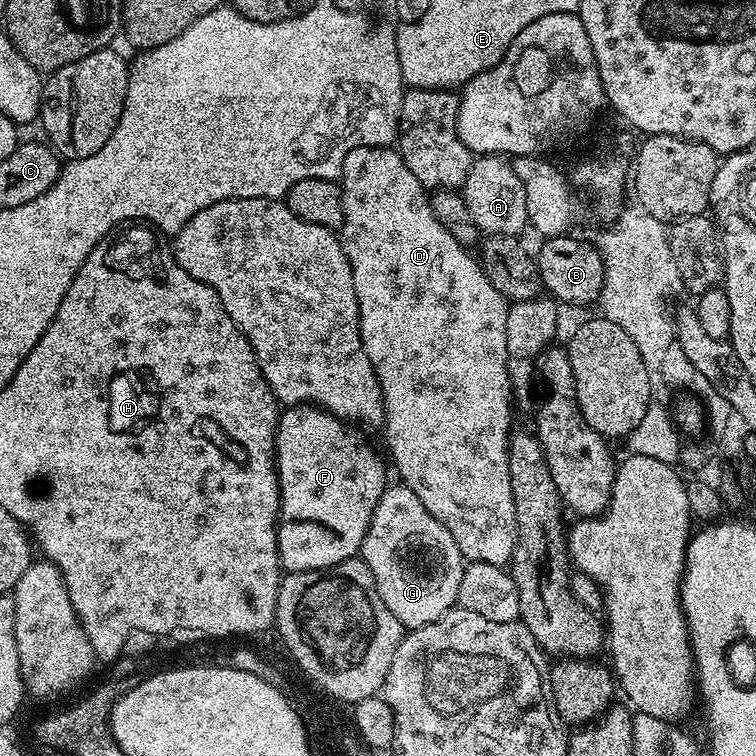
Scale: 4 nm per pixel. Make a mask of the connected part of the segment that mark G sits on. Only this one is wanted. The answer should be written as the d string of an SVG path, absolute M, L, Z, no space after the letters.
M403 486L384 489L378 506L374 506L358 556L368 563L370 574L374 574L386 610L405 629L426 626L457 607L458 586L462 586L466 567L464 555L458 550L458 542L450 538L450 530L422 506L414 490Z

